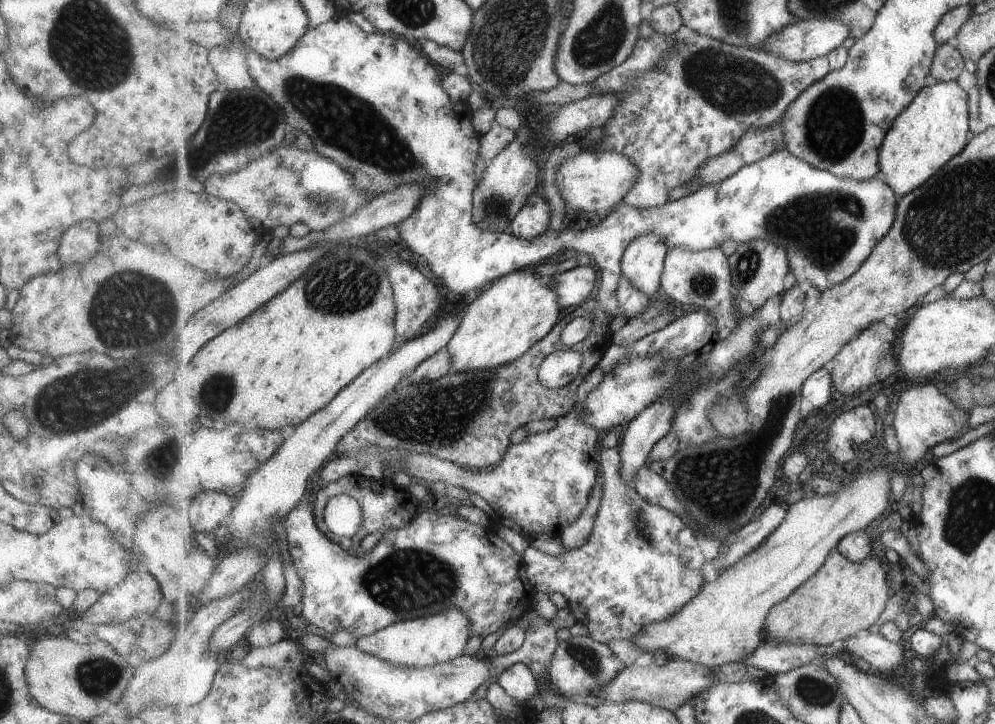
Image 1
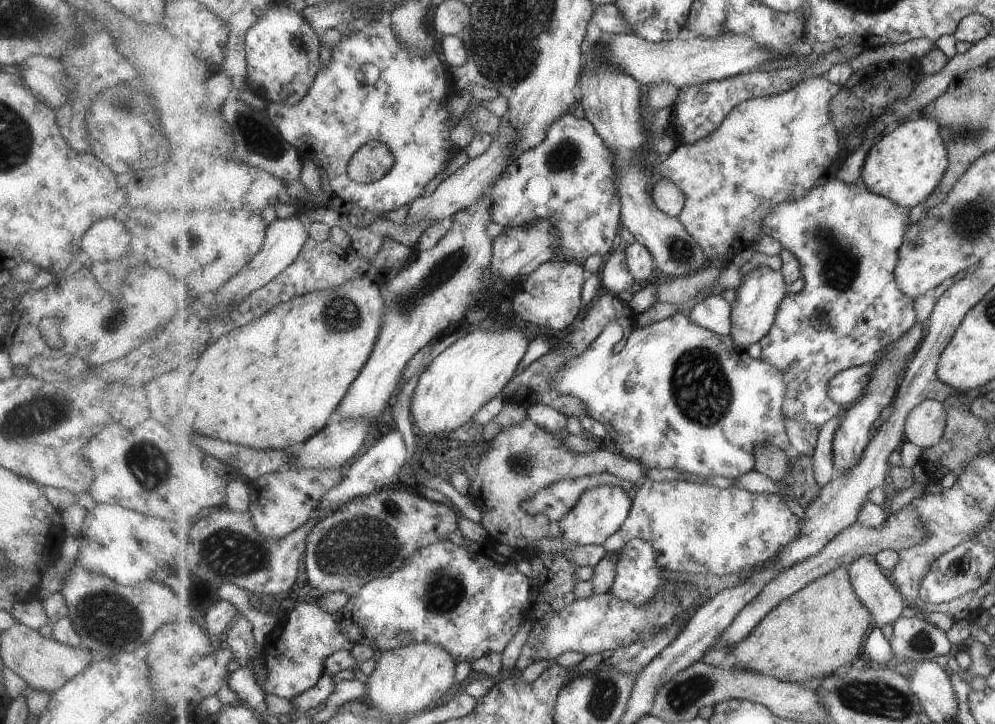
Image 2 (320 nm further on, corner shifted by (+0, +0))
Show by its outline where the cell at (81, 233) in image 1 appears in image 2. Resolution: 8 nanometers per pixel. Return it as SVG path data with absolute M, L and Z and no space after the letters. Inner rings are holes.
M112 217L96 220L87 227L79 240L82 258L94 262L109 262L125 254L131 235Z

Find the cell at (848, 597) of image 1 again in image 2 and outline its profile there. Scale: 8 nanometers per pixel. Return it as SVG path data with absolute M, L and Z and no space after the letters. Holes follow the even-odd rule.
M842 565L830 574L811 582L804 590L783 600L779 606L771 610L761 620L761 624L747 636L747 640L743 640L733 650L728 665L735 670L753 670L777 680L793 683L807 682L811 678L825 678L843 666L850 666L855 658L863 655L867 636L874 627L874 615L855 593L849 566Z

